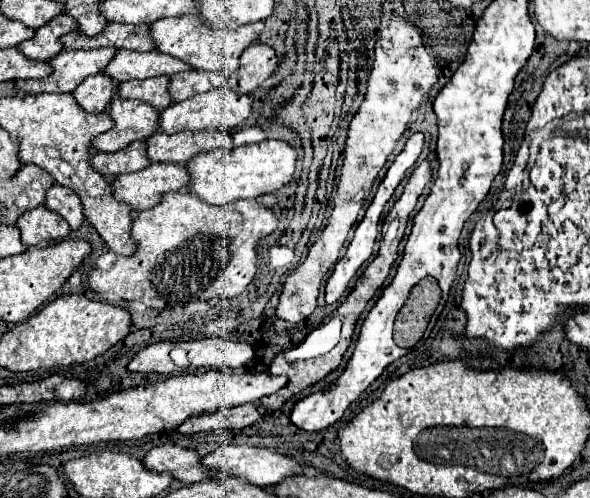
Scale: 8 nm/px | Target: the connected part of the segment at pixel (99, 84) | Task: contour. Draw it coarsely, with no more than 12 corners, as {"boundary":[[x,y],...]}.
{"boundary":[[105,73],[87,77],[75,101],[89,113],[107,111],[119,83]]}

